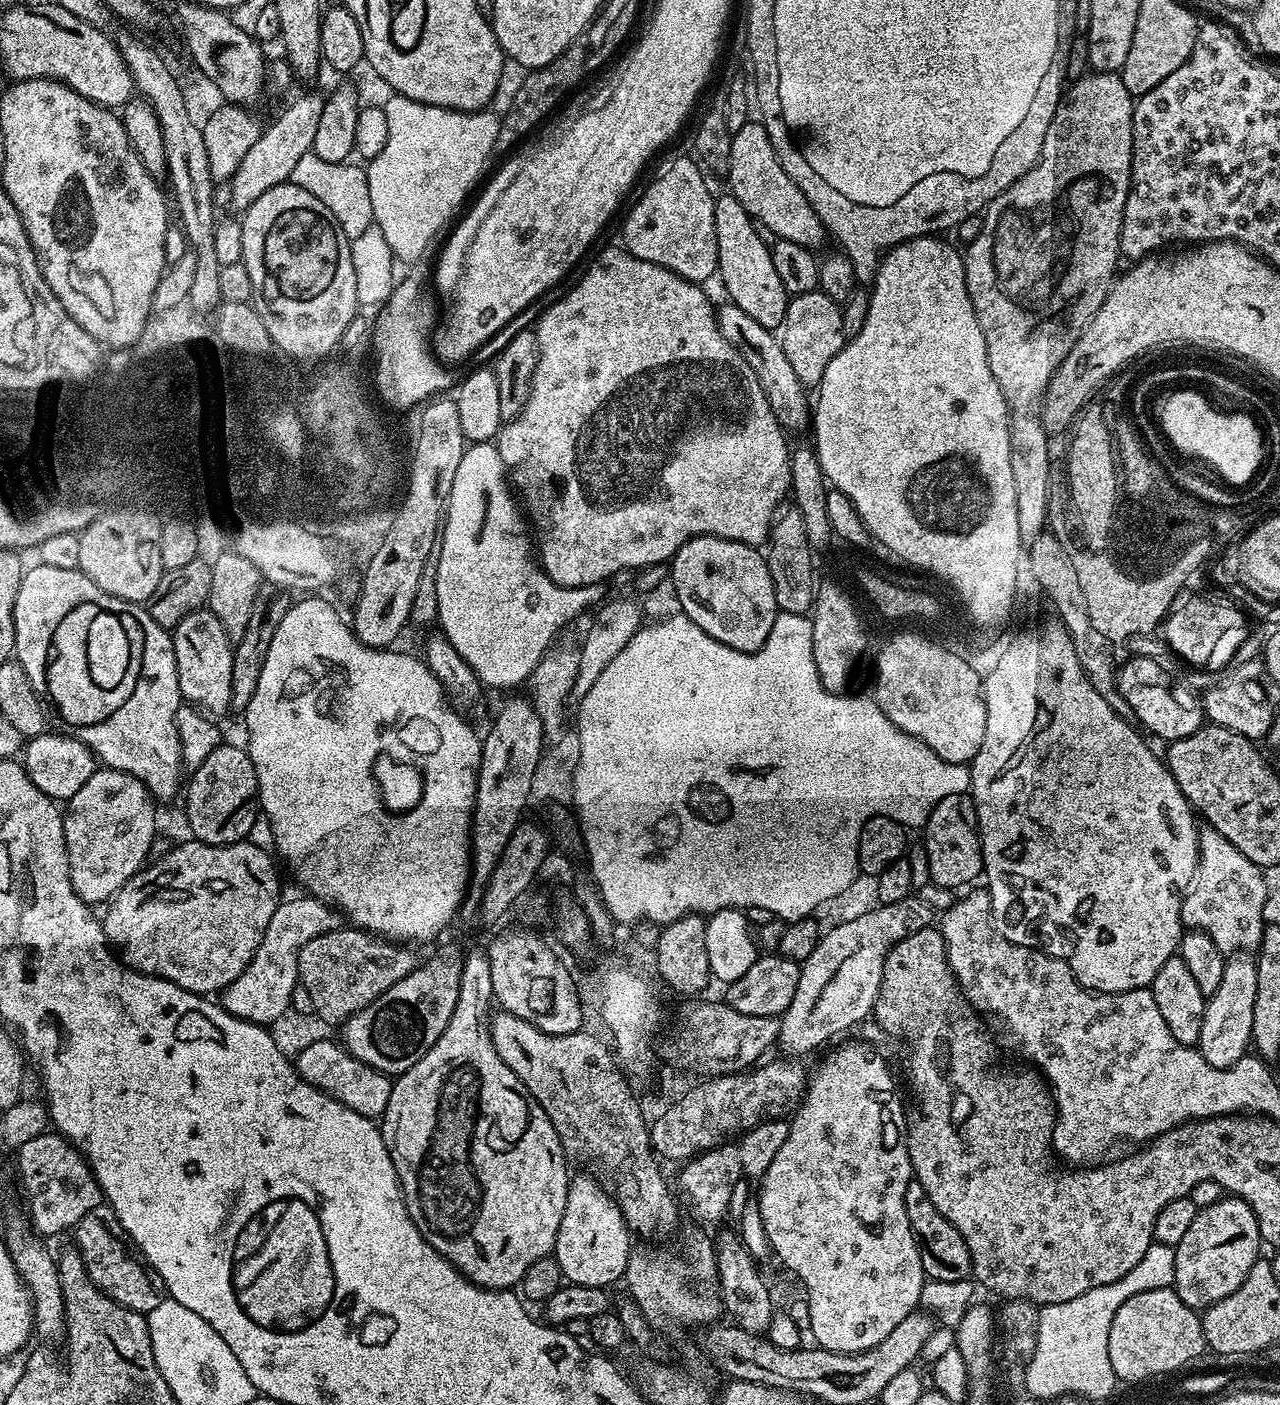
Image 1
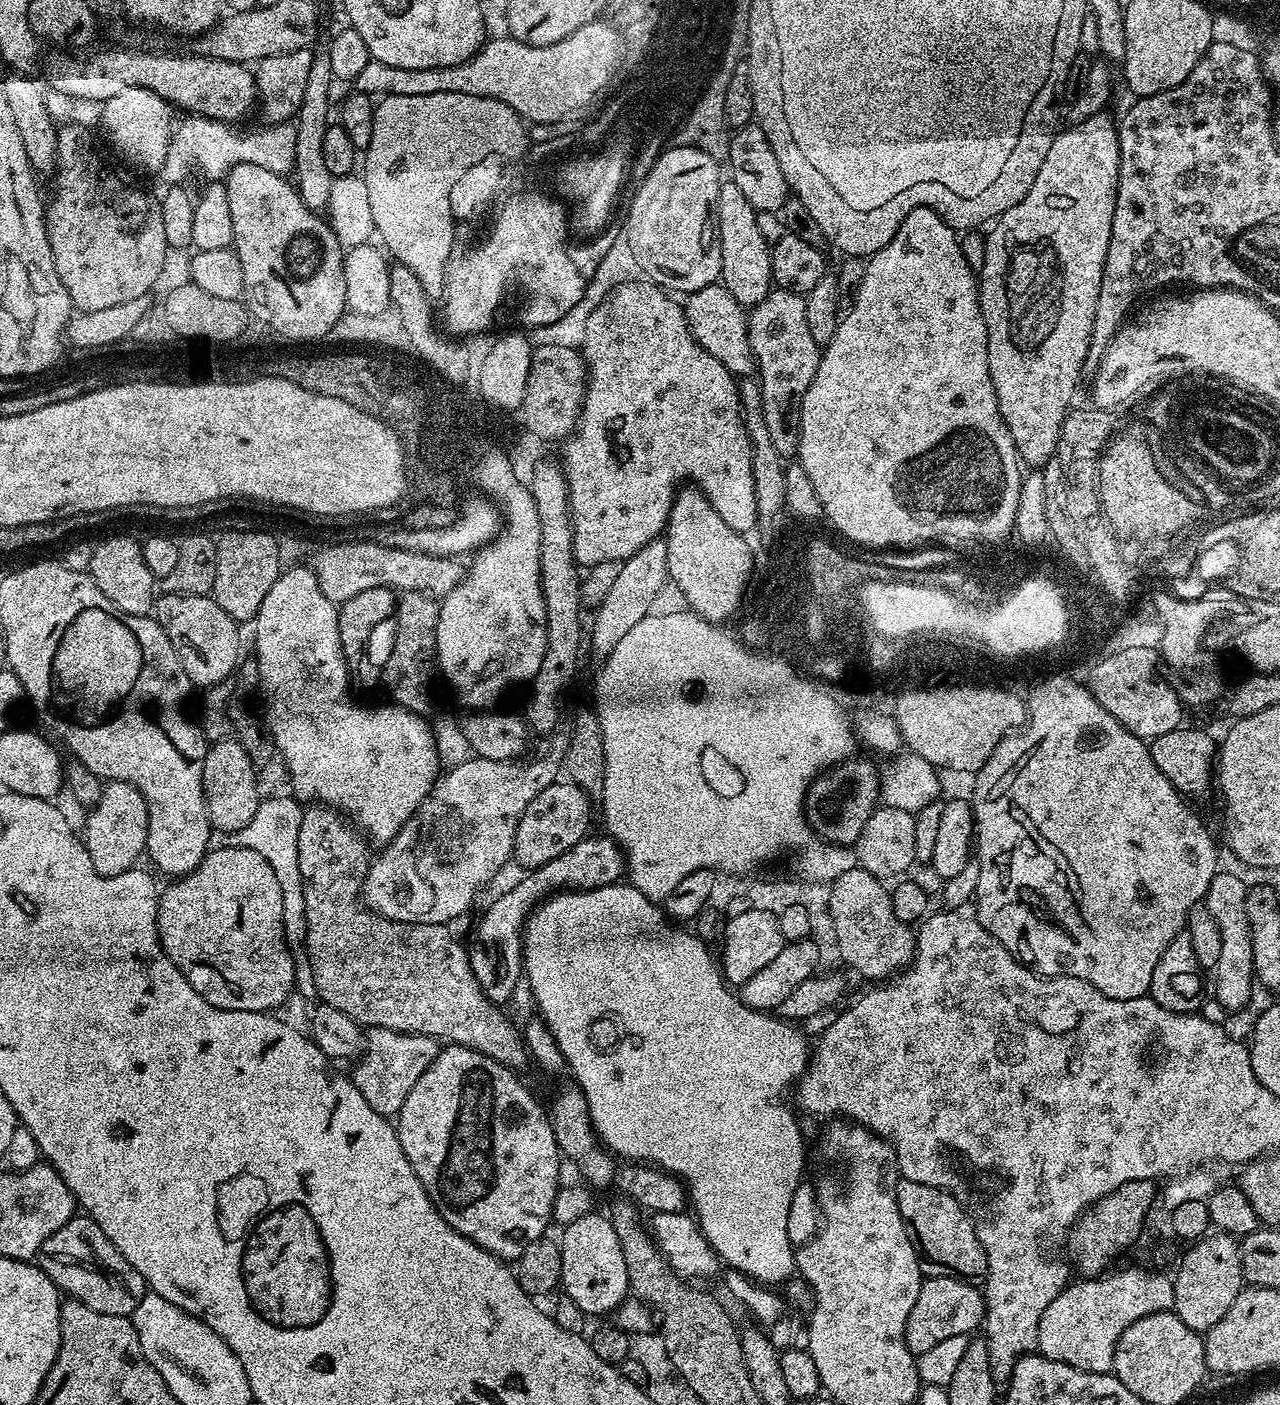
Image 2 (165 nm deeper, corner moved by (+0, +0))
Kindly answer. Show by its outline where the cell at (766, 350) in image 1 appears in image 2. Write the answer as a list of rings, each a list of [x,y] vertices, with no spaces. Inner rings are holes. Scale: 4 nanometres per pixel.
[[[717,282],[691,293],[683,301],[682,307],[692,337],[700,343],[702,350],[706,350],[706,354],[714,354],[714,358],[718,358],[718,362],[722,362],[722,366],[726,366],[737,377],[748,378],[753,375],[754,361],[748,341],[748,312],[734,298],[734,294],[724,289],[723,283]]]

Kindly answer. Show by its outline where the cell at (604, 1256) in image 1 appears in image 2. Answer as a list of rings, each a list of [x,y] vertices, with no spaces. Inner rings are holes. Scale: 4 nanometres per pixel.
[[[599,1211],[587,1212],[582,1218],[563,1225],[564,1237],[559,1237],[561,1250],[561,1276],[563,1295],[568,1296],[587,1313],[589,1317],[600,1316],[603,1312],[615,1313],[617,1306],[626,1299],[630,1289],[626,1274],[626,1258],[622,1258],[622,1242],[618,1242],[618,1234],[614,1234],[614,1226],[607,1215],[599,1216]]]

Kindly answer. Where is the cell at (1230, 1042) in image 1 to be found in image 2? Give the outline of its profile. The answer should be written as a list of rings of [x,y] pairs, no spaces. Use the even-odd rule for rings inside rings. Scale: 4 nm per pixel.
[[[1218,870],[1211,879],[1204,903],[1221,931],[1221,953],[1212,972],[1214,975],[1213,997],[1227,1011],[1232,1012],[1246,1005],[1251,996],[1252,988],[1256,986],[1255,968],[1253,966],[1253,936],[1250,930],[1249,914],[1246,911],[1246,894],[1248,885],[1240,878]]]

